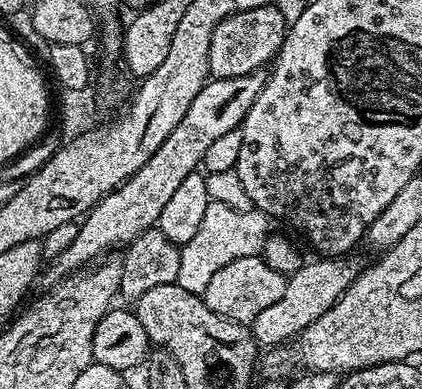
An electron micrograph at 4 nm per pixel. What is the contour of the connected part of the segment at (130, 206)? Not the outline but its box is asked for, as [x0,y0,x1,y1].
[50,72,267,279]

